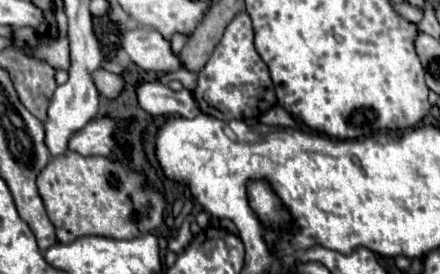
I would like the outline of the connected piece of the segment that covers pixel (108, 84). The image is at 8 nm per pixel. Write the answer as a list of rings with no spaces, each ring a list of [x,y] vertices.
[[[104,69],[94,71],[94,83],[96,83],[98,91],[100,91],[104,97],[108,97],[108,99],[114,99],[114,97],[122,91],[122,87],[124,87],[124,81],[122,81],[118,75],[108,73],[108,71],[104,71]]]

